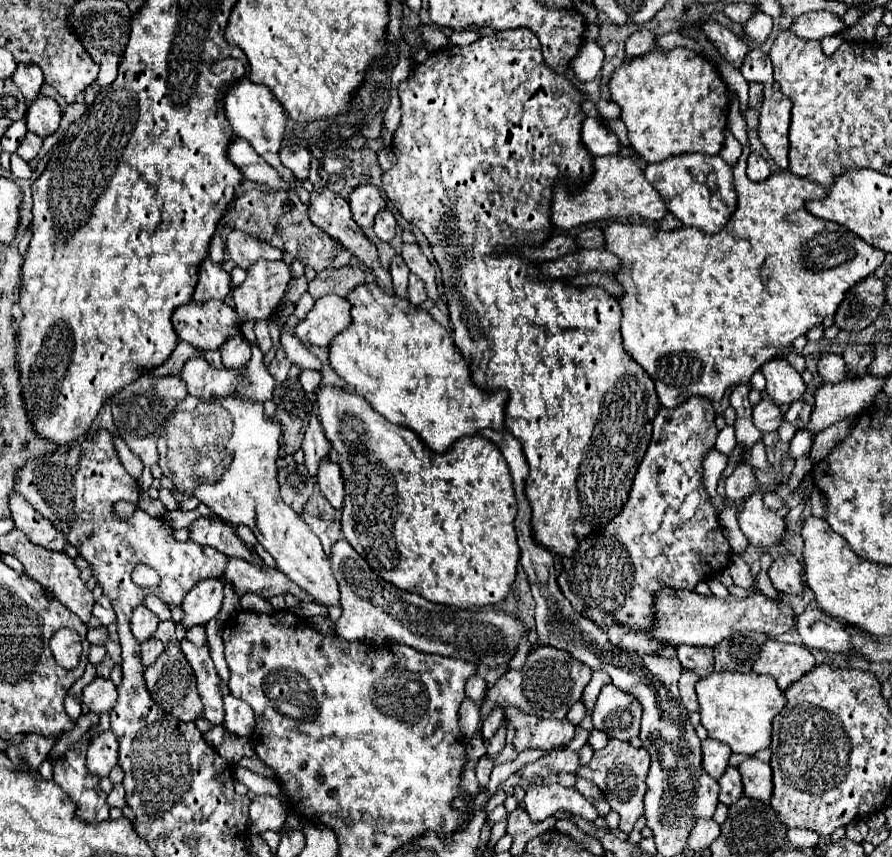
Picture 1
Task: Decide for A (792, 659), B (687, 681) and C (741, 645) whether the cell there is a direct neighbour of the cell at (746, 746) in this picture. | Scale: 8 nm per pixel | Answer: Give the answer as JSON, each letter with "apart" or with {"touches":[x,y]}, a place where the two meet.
{"A":{"touches":[772,676]},"B":{"touches":[696,694]},"C":{"touches":[733,671]}}

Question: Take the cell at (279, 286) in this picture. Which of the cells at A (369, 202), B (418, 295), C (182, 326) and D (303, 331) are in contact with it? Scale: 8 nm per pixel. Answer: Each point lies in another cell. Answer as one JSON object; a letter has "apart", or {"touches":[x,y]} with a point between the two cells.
{"A":"apart","B":"apart","C":{"touches":[237,315]},"D":"apart"}

